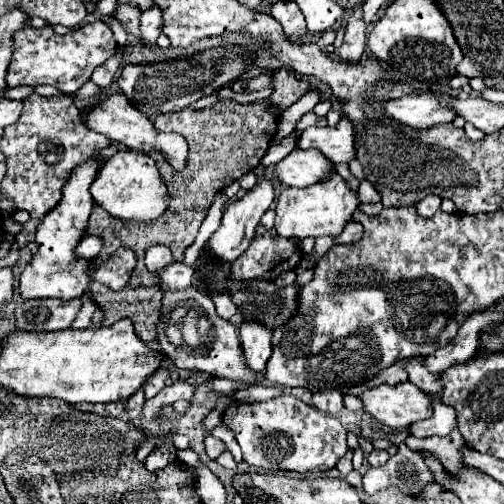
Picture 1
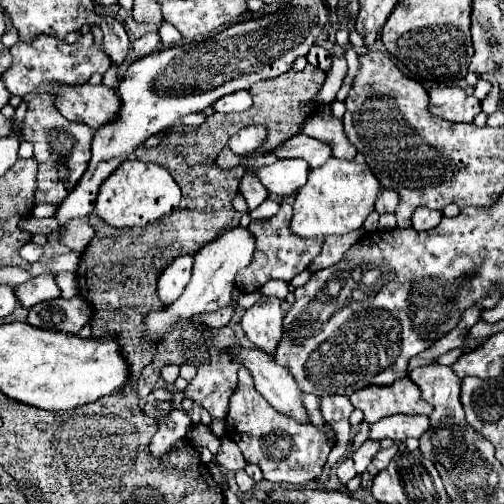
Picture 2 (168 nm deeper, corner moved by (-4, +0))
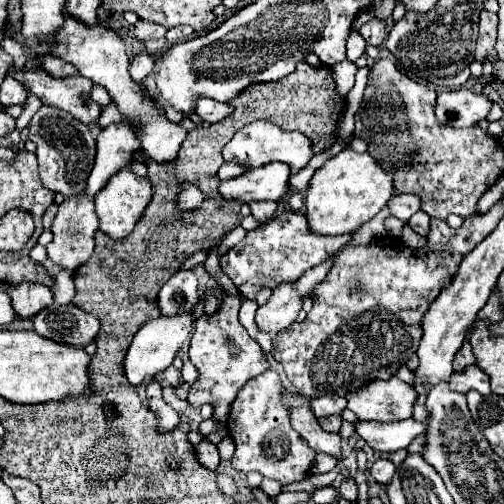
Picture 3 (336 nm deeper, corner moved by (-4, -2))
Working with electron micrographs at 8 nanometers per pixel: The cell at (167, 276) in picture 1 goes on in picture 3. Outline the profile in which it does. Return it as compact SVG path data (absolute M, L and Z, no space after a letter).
M192 270L176 272L158 292L158 308L162 316L182 316L186 312L194 312L198 306L198 280Z

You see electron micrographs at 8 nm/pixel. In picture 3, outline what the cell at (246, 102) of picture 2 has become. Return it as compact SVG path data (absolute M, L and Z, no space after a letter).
M198 98L194 106L194 114L200 116L204 122L214 124L230 114L230 106L226 106L224 102L214 102L212 98Z

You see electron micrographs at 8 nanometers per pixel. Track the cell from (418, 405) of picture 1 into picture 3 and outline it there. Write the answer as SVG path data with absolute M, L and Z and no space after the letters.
M394 376L382 382L368 382L356 392L350 392L346 396L346 408L360 420L396 422L410 418L416 398L416 390Z

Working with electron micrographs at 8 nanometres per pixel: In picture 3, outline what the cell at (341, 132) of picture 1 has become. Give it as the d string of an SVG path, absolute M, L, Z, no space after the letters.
M254 122L254 124L248 124L244 126L242 130L238 130L234 134L234 138L226 144L224 148L224 162L238 162L242 168L250 170L250 168L260 168L268 162L284 162L288 164L288 168L292 170L292 174L300 172L312 158L312 146L310 146L310 140L304 136L304 134L298 134L298 132L286 132L282 128L278 128L276 124L272 122Z

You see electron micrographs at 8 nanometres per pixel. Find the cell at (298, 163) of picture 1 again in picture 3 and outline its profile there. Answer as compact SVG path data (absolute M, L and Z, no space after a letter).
M270 162L258 170L248 170L238 178L220 182L218 192L224 200L240 200L244 204L274 200L278 202L284 192L288 192L290 170L282 162Z

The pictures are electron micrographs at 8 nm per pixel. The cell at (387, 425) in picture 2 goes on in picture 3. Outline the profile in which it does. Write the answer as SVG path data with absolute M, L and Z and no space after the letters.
M412 418L402 422L356 422L354 430L360 438L366 440L366 444L378 452L396 452L400 448L406 448L416 434L422 434L422 424L414 422Z

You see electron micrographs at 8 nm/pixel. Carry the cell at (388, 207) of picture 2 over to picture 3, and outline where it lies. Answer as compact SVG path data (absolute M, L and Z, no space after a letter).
M398 194L398 196L394 196L390 200L388 208L390 208L392 216L396 216L396 218L406 222L414 212L420 210L420 204L422 202L420 202L420 198L416 194Z

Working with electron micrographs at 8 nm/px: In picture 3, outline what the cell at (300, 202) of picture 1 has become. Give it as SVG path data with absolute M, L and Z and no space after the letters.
M344 148L330 158L310 180L304 206L310 218L310 230L314 234L350 234L362 224L372 220L394 194L394 174L386 172L368 152L358 154L352 148Z

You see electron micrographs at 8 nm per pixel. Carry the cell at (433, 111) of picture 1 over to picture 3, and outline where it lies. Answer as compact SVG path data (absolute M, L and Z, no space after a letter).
M452 90L438 96L436 116L442 124L452 128L476 126L488 116L492 102L484 94L474 94L472 90Z

